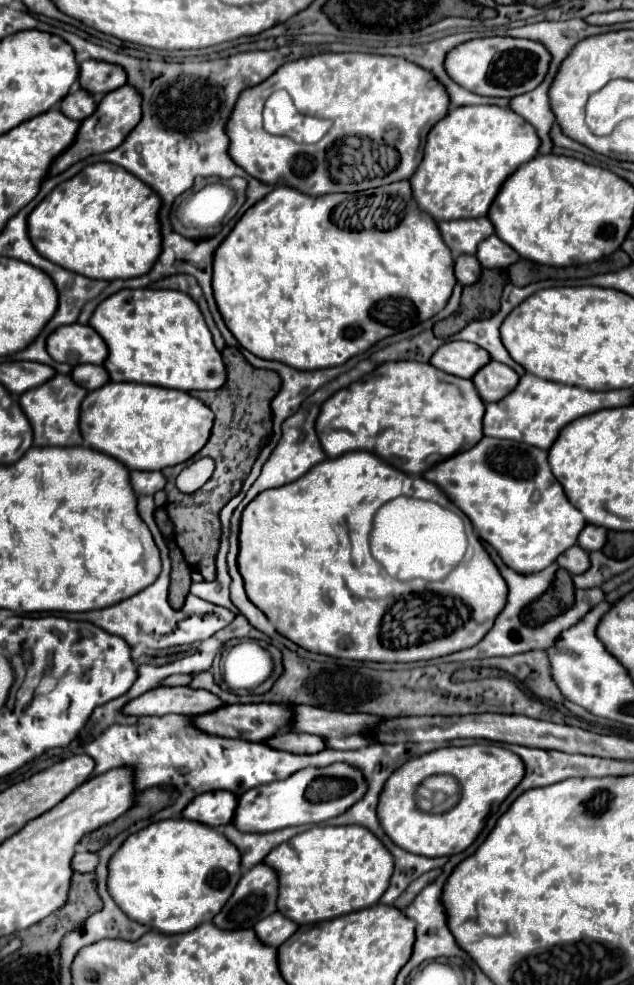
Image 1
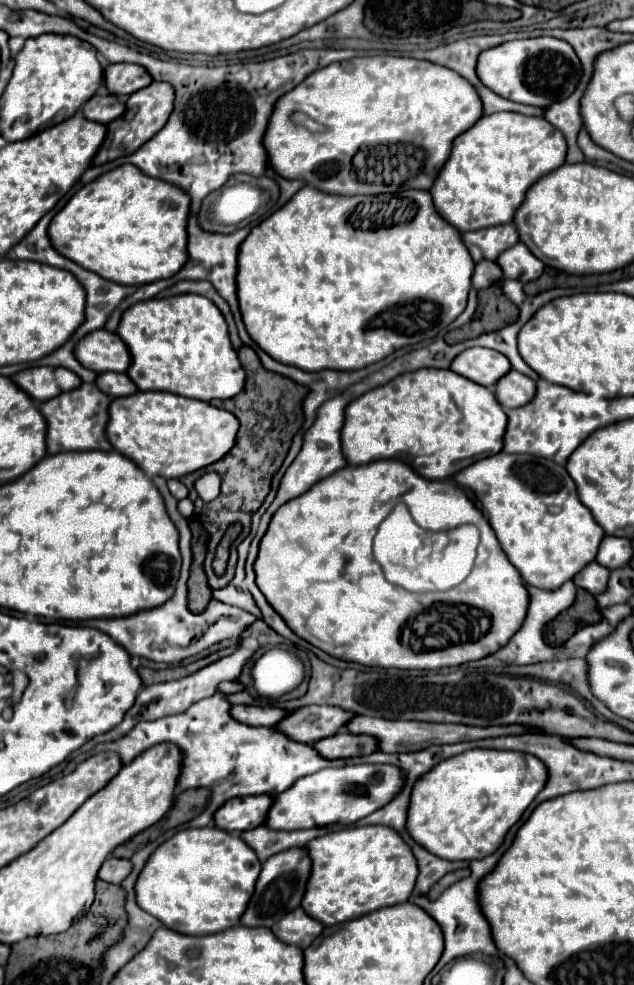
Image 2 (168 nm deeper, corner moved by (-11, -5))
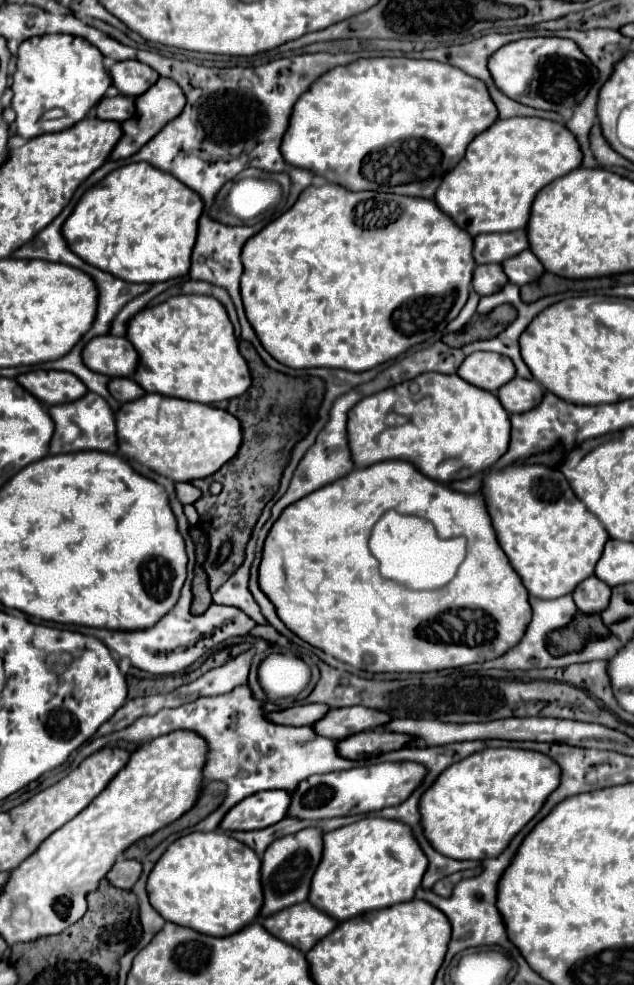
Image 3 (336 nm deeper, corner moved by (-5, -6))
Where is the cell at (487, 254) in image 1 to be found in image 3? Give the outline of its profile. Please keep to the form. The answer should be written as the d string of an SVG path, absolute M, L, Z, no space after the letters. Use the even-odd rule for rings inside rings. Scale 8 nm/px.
M523 250L521 254L507 258L501 266L503 266L503 272L507 274L509 282L513 282L517 286L535 282L543 274L543 264L535 258L535 254L531 250Z

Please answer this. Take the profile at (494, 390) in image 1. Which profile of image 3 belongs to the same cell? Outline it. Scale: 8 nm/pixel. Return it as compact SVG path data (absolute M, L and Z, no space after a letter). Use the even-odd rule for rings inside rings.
M519 376L497 390L497 396L509 414L531 410L537 406L537 402L541 402L541 394L543 390L535 380L525 380Z

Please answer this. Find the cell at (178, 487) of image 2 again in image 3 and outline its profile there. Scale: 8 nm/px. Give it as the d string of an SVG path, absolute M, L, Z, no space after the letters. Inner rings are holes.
M177 482L175 484L175 494L179 498L181 504L193 504L197 498L199 498L199 490L193 486L193 484L187 484L187 482Z

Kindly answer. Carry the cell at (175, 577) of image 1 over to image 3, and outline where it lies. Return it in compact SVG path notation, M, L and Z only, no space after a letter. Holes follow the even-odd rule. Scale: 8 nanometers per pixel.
M197 564L195 566L195 578L193 578L193 604L191 604L191 612L193 614L203 614L209 606L211 606L211 592L207 588L207 574Z

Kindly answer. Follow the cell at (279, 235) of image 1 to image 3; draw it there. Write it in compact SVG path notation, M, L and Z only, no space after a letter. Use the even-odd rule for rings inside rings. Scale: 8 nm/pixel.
M337 184L309 186L305 188L297 202L279 218L269 222L259 234L251 236L241 252L243 276L241 276L241 298L249 324L253 326L261 346L281 364L289 368L341 368L351 372L363 372L383 364L407 348L429 340L437 330L445 326L461 312L471 290L471 274L475 268L473 260L473 238L461 230L445 212L437 208L433 200L427 198L409 198L399 194L381 194L381 192L349 192Z

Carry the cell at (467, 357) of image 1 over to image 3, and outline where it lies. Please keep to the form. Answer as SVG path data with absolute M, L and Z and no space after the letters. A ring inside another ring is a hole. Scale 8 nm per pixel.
M473 352L463 360L457 374L473 386L495 392L515 376L515 366L501 354Z

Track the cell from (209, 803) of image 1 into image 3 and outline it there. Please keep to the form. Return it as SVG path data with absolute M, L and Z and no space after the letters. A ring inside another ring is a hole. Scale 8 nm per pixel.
M257 792L235 804L221 820L221 830L259 830L285 818L289 792Z

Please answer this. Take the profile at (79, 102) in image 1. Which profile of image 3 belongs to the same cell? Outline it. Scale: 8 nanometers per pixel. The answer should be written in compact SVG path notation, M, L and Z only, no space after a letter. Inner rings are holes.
M113 96L113 98L103 98L95 106L95 116L101 120L115 120L115 122L125 122L127 118L133 116L133 98L129 96Z

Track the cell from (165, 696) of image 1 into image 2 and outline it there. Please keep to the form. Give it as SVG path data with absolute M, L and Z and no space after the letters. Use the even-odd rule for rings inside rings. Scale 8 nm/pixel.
M235 705L231 709L233 717L239 717L241 723L247 725L263 725L263 727L275 727L279 725L279 721L283 721L283 717L291 713L287 709L279 709L279 707L247 707L247 705Z

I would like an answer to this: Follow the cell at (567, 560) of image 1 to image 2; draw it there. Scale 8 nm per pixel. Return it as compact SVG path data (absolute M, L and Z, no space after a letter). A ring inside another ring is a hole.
M595 561L589 563L579 575L573 577L573 583L589 591L591 595L603 593L603 589L607 589L607 581L609 581L609 571L603 565L597 565Z

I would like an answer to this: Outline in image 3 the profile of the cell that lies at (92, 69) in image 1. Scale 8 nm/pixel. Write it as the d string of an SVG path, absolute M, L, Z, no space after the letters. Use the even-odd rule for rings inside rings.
M123 60L113 64L109 68L109 76L113 80L113 86L119 90L119 94L129 98L141 96L159 78L159 74L153 68L137 60Z

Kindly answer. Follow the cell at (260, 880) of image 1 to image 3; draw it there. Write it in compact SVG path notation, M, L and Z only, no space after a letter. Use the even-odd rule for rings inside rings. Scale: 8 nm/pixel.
M307 828L301 830L293 836L279 838L269 846L263 854L263 866L261 866L261 886L263 886L263 908L259 912L259 920L281 912L293 904L299 904L307 898L309 894L309 884L311 876L319 864L323 852L323 840L321 840L321 830L317 828Z

